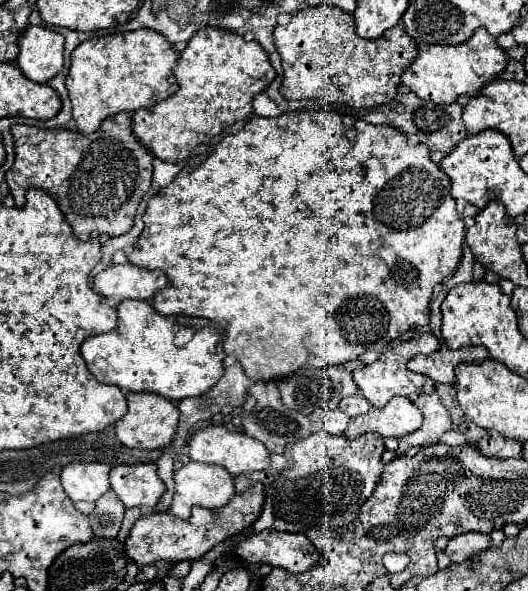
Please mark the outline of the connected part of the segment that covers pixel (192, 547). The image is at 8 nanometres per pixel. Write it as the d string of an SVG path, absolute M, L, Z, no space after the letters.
M255 483L247 493L235 495L231 503L227 503L227 507L221 507L219 511L195 507L187 521L171 513L147 513L133 525L125 541L125 555L139 567L153 565L159 561L179 563L185 559L193 561L201 559L209 549L213 549L221 541L247 529L259 517L263 507L263 497L265 497L265 487L261 483Z

